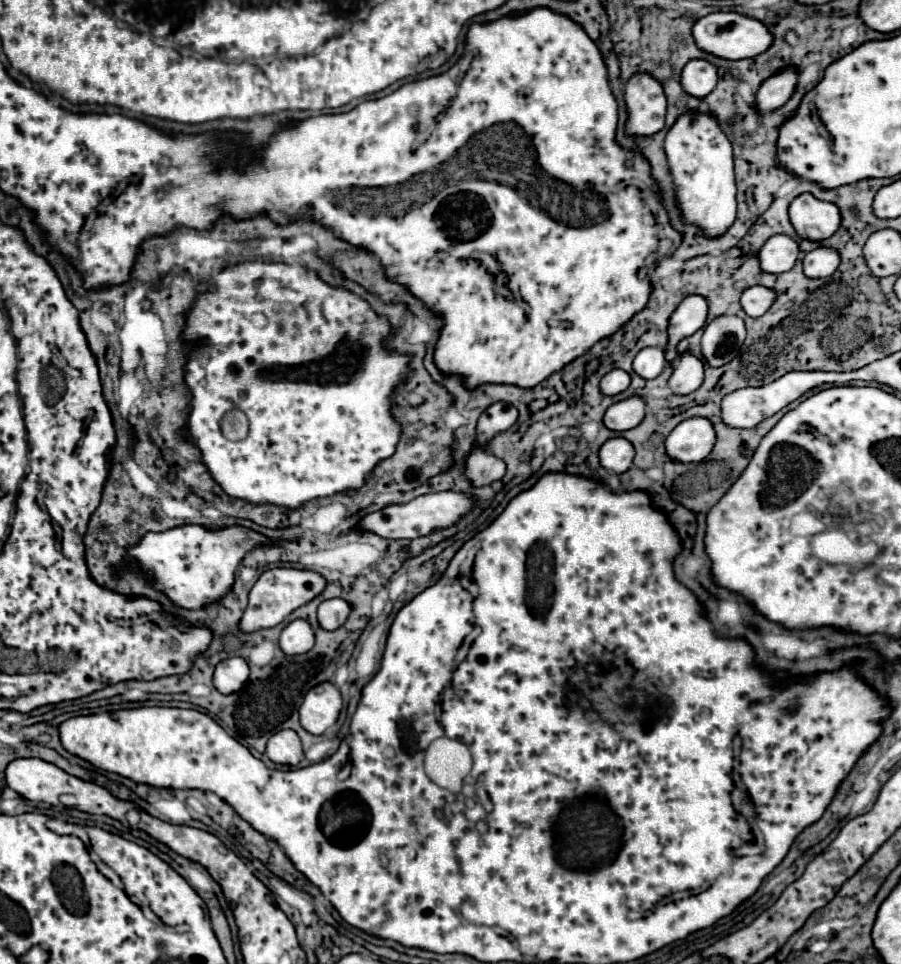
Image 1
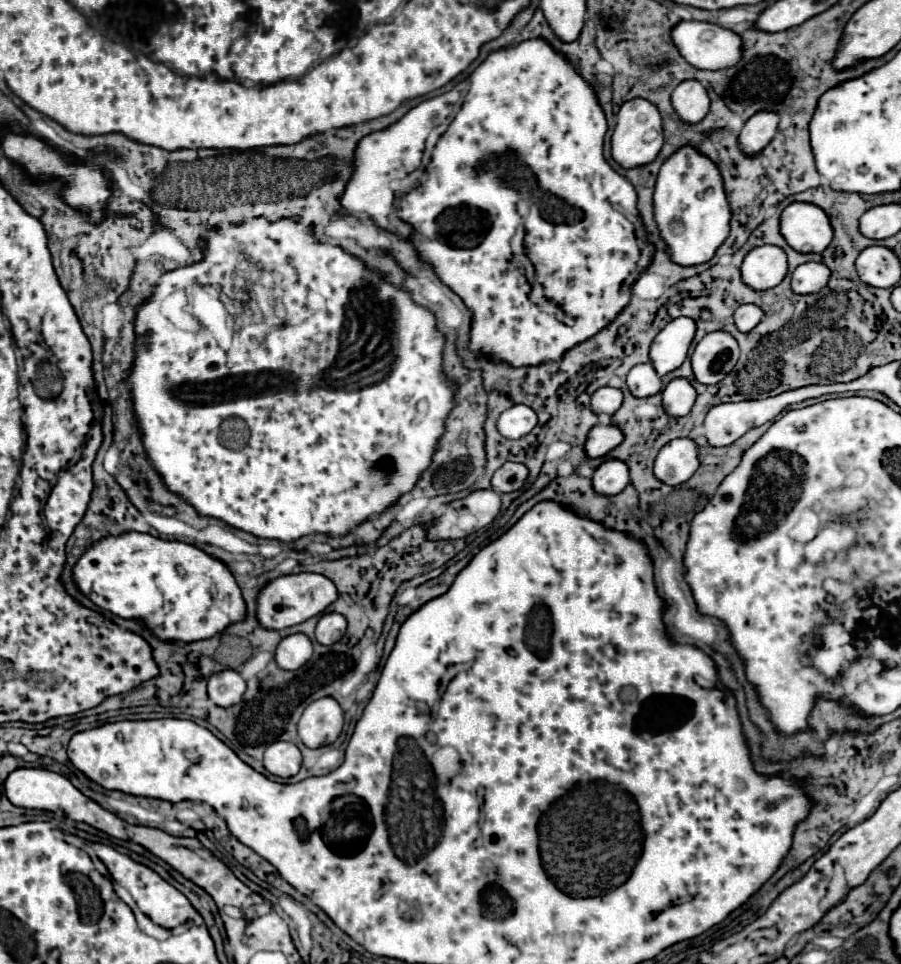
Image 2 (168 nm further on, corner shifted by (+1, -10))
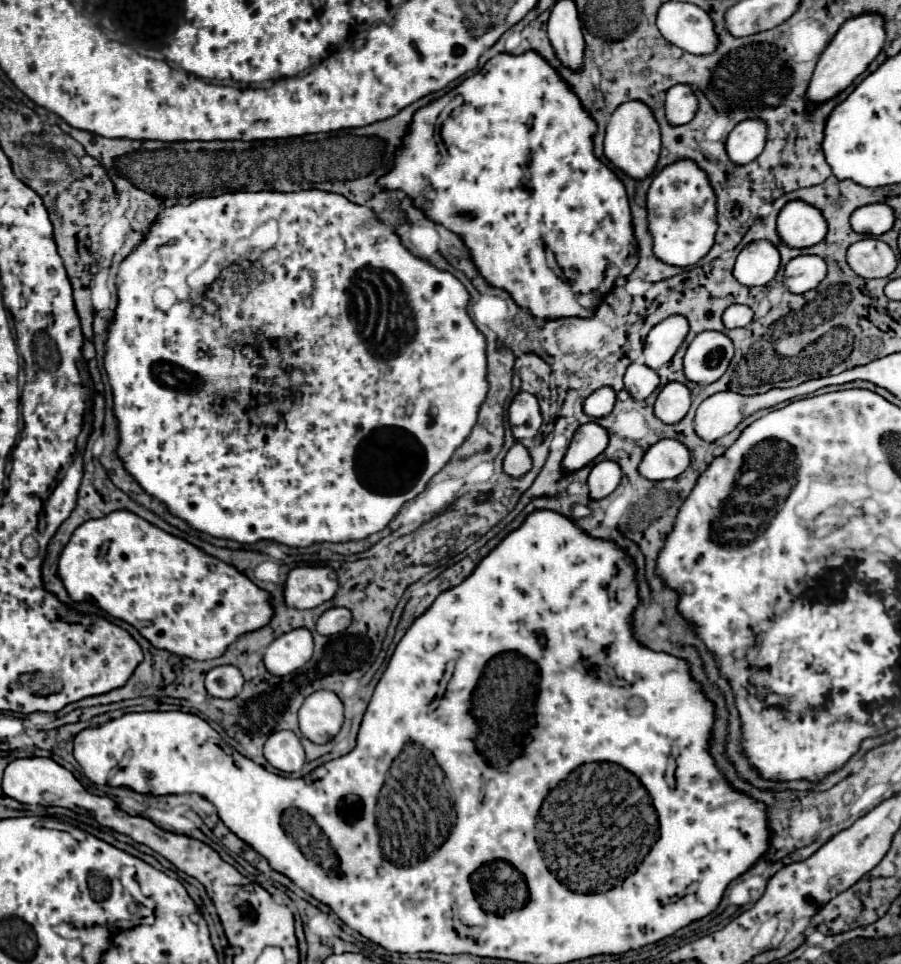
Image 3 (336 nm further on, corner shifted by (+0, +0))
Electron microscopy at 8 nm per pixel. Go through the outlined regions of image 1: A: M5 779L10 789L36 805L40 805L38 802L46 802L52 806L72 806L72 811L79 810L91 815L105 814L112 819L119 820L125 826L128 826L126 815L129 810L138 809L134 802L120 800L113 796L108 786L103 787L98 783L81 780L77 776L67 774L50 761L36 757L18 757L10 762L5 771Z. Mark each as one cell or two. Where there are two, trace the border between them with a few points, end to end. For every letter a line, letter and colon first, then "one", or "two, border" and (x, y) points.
A: one

